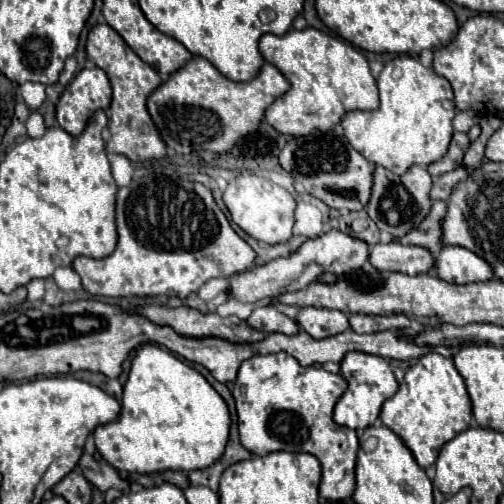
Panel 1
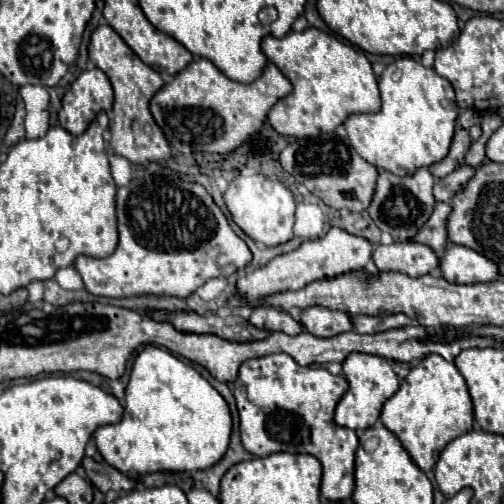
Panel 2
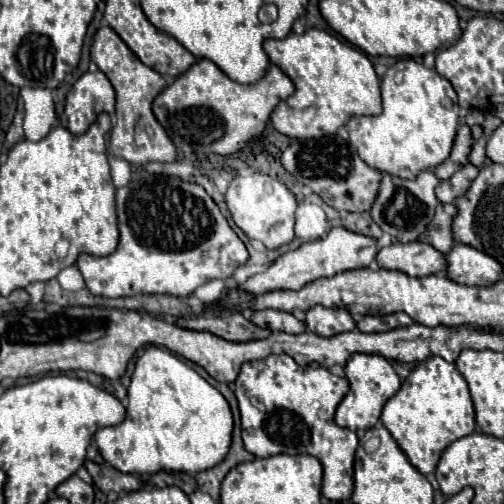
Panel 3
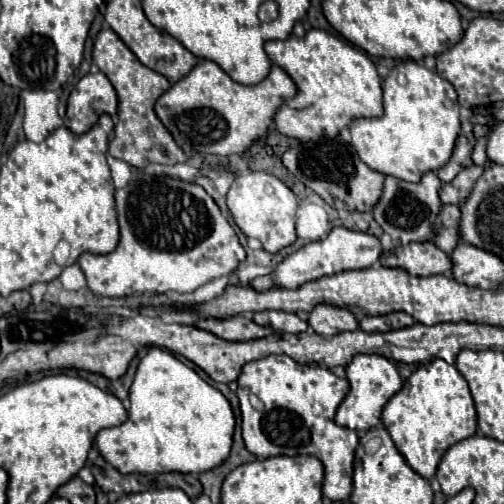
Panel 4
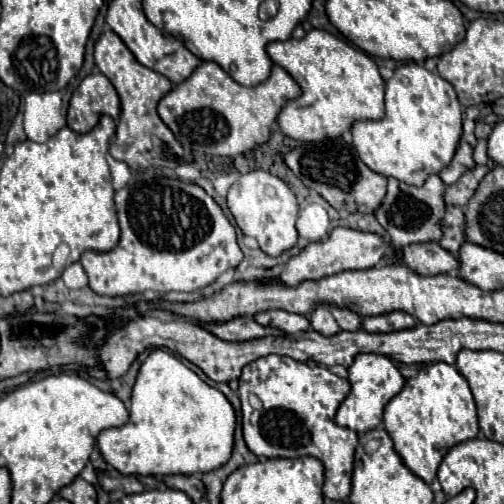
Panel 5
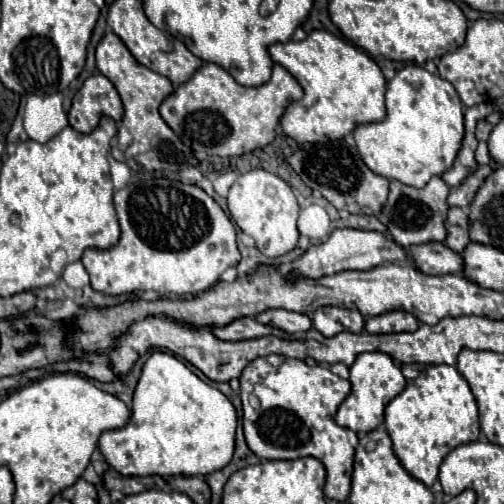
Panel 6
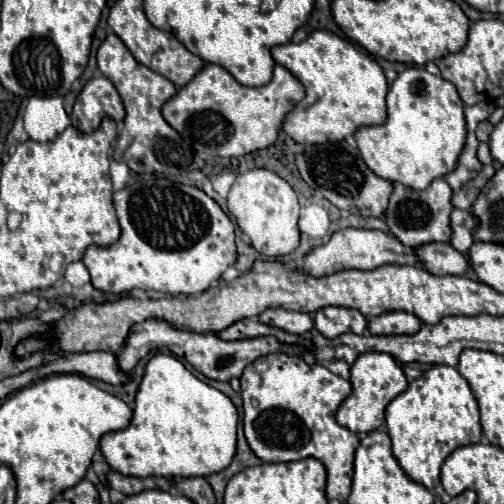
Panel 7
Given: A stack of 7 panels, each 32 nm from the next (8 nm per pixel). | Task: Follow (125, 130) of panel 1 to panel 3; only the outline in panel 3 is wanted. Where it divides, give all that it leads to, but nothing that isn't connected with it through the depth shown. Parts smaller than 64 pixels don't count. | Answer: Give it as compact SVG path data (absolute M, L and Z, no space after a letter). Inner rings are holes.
M104 26L96 32L92 44L92 62L108 76L116 90L116 124L112 126L108 152L134 166L146 166L148 162L180 162L182 156L178 148L152 112L154 98L168 86L166 80L156 70L144 66L110 26Z

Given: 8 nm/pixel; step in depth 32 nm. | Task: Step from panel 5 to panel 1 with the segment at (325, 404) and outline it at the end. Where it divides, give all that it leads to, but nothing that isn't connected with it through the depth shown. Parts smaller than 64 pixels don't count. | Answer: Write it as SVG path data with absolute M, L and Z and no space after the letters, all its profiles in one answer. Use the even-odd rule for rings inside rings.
M286 352L244 360L232 390L242 446L256 456L278 450L314 454L322 464L320 496L328 500L352 496L358 436L354 430L342 428L332 420L332 406L346 388L348 382L340 374L330 374L316 366L304 368Z

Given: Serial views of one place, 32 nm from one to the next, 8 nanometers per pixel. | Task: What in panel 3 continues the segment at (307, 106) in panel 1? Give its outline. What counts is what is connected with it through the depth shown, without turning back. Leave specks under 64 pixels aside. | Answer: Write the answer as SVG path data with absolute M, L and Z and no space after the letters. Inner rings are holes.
M310 28L302 36L290 34L282 40L266 40L264 50L296 86L294 96L282 100L272 112L274 128L290 138L310 140L334 136L354 116L378 116L382 112L380 78L366 54L340 38Z

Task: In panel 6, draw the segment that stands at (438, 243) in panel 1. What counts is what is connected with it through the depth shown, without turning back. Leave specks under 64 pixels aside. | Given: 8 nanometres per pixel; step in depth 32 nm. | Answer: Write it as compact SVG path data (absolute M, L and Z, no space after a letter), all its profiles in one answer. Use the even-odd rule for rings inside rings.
M450 208L448 212L448 240L444 240L444 244L448 244L454 252L464 252L464 248L470 244L470 220L468 214L462 208Z

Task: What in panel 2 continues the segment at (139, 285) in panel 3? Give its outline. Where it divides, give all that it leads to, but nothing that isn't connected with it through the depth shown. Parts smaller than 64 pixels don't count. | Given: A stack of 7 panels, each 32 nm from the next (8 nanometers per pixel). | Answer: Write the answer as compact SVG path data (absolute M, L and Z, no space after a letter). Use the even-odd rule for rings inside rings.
M166 174L136 178L128 186L118 188L116 212L118 212L118 228L120 228L120 242L116 252L106 258L78 256L74 262L76 270L84 280L86 290L94 296L122 298L132 294L134 296L156 294L156 296L186 298L206 280L228 278L238 268L246 266L252 260L252 254L244 244L244 240L236 236L226 216L214 204L212 196L204 190L204 186L196 182L184 182L178 176L166 176Z

